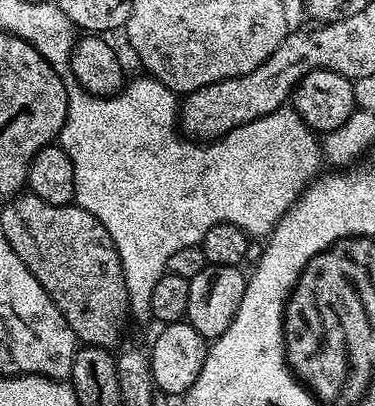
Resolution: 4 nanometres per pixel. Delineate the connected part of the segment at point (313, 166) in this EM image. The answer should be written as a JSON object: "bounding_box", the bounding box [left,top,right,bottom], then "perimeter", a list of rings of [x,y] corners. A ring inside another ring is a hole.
{"bounding_box":[57,74,324,323],"perimeter":[[[143,74],[140,80],[124,83],[123,87],[111,96],[95,96],[93,93],[84,92],[78,86],[68,87],[67,90],[67,121],[63,123],[63,130],[59,133],[57,140],[69,158],[73,162],[73,174],[75,175],[75,199],[74,203],[83,207],[93,217],[100,220],[105,226],[109,236],[113,240],[113,246],[120,255],[121,269],[124,271],[125,286],[128,287],[128,302],[130,304],[130,315],[139,319],[141,323],[152,323],[151,299],[153,298],[153,286],[167,272],[167,263],[177,250],[185,250],[185,246],[194,244],[202,245],[205,234],[213,230],[213,226],[218,224],[232,224],[237,226],[242,232],[246,232],[248,237],[266,238],[270,236],[273,229],[279,225],[279,219],[290,210],[292,204],[303,195],[308,184],[312,183],[320,175],[319,163],[324,163],[321,140],[312,129],[307,127],[307,123],[295,113],[290,107],[284,106],[278,112],[269,114],[265,118],[257,118],[240,128],[234,128],[226,136],[207,142],[196,142],[188,138],[181,131],[179,122],[179,110],[181,100],[170,88],[165,87],[160,80]]]}

